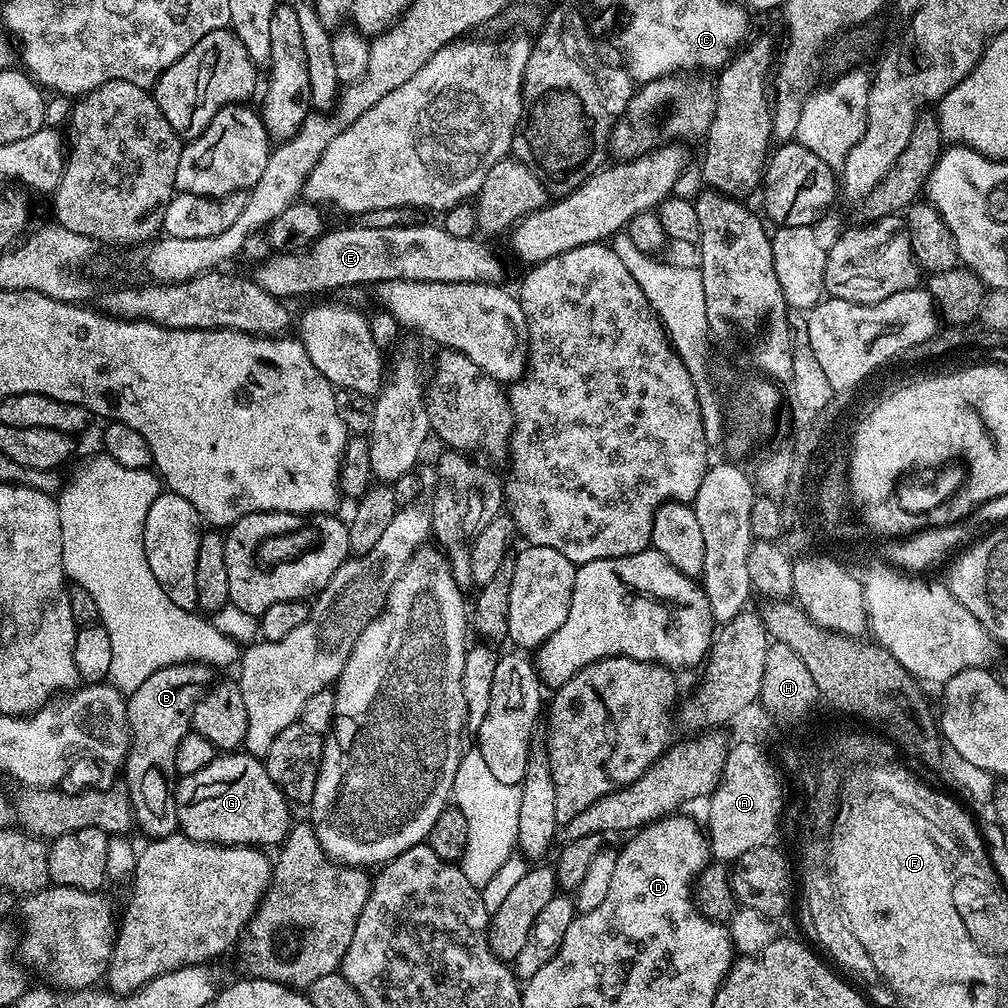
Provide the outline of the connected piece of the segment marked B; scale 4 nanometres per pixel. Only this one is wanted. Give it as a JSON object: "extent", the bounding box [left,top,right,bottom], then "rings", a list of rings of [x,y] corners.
{"extent":[122,662,213,837],"rings":[[[201,662],[166,666],[150,674],[150,678],[127,697],[132,745],[128,747],[128,759],[122,765],[122,780],[128,785],[135,823],[138,828],[140,824],[145,837],[170,836],[177,831],[178,777],[174,770],[174,750],[178,750],[178,742],[182,742],[192,727],[194,706],[206,695],[206,690],[213,687],[212,672],[209,665]]]}

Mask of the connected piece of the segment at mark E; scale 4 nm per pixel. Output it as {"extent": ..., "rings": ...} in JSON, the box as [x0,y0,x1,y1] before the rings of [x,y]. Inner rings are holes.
{"extent":[254,223,504,298],"rings":[[[439,223],[436,224],[412,224],[409,228],[336,228],[333,232],[325,231],[310,250],[301,251],[299,254],[285,252],[272,254],[259,265],[254,273],[254,279],[262,290],[266,290],[277,298],[289,298],[288,296],[308,296],[311,292],[332,292],[335,288],[352,288],[355,284],[383,285],[385,280],[421,280],[422,282],[442,282],[443,284],[500,284],[503,281],[504,270],[491,250],[480,241],[480,238],[454,238],[454,234],[446,234],[446,230]]]}

